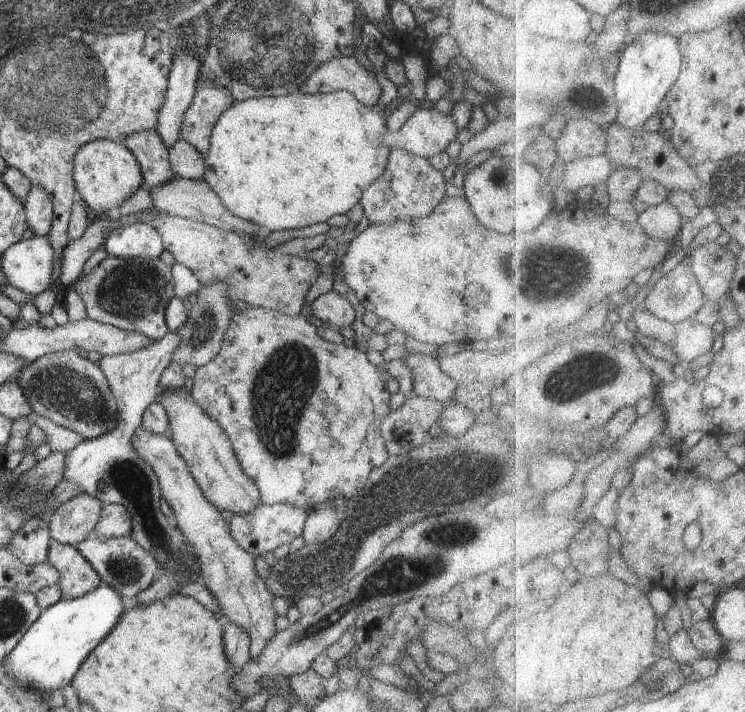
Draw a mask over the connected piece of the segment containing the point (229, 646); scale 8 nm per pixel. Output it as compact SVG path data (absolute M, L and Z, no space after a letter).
M220 618L220 624L224 626L223 645L225 657L236 671L241 671L248 661L249 637L243 628L232 624L227 618Z

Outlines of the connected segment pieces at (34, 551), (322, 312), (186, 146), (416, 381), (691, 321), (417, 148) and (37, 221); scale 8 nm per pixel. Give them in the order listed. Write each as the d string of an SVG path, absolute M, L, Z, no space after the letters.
M32 516L14 534L6 549L24 564L37 565L47 560L51 539L49 523Z
M334 291L315 298L309 304L309 310L318 320L322 320L325 326L338 330L350 326L356 318L356 312L348 300Z
M179 138L169 146L169 161L177 176L187 179L202 179L205 169L204 155L186 139Z
M407 353L401 360L413 374L414 394L446 402L455 399L457 382L440 370L433 354Z
M690 317L682 321L678 333L675 350L686 363L696 362L696 358L708 354L714 348L716 335L718 335L714 328L701 323L697 317Z
M435 107L421 108L405 120L392 140L409 153L428 159L444 152L458 131L450 111L443 114Z
M31 185L23 204L27 228L37 237L46 237L51 229L53 206L50 195L44 187Z

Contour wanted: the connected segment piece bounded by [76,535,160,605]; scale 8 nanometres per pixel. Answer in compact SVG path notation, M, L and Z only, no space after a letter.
M96 535L88 536L76 548L82 556L90 561L92 568L99 574L102 585L112 587L128 605L127 600L134 598L141 590L148 588L160 572L160 566L153 554L131 536L106 538Z

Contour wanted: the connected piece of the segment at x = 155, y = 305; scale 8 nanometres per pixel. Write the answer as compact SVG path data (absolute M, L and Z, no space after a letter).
M108 255L84 280L73 284L85 304L86 314L93 321L125 331L144 334L152 342L169 332L165 308L175 296L171 266L159 258L116 258Z

